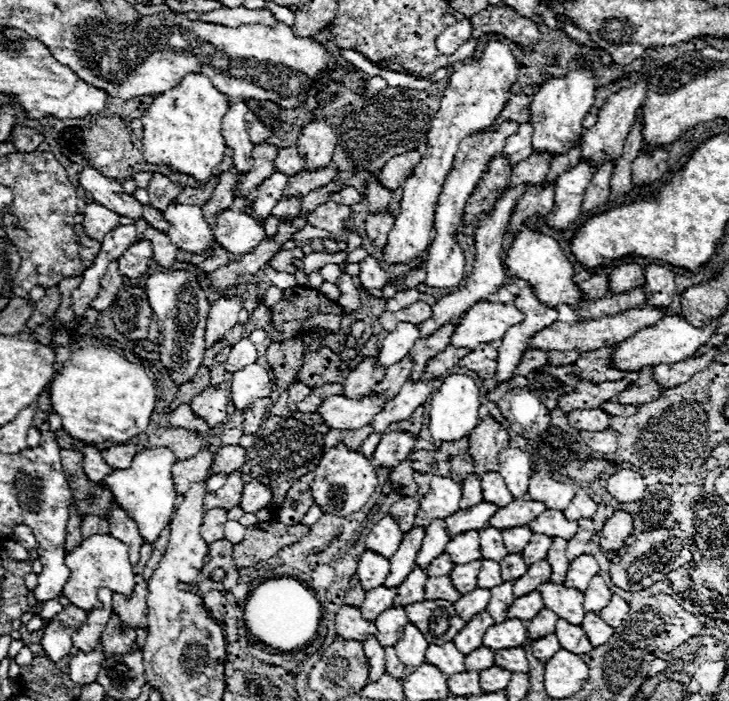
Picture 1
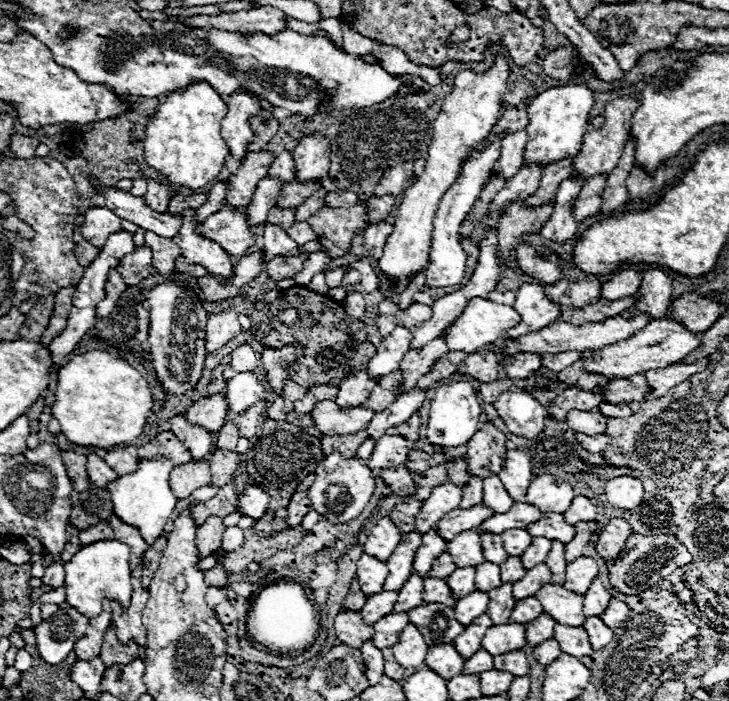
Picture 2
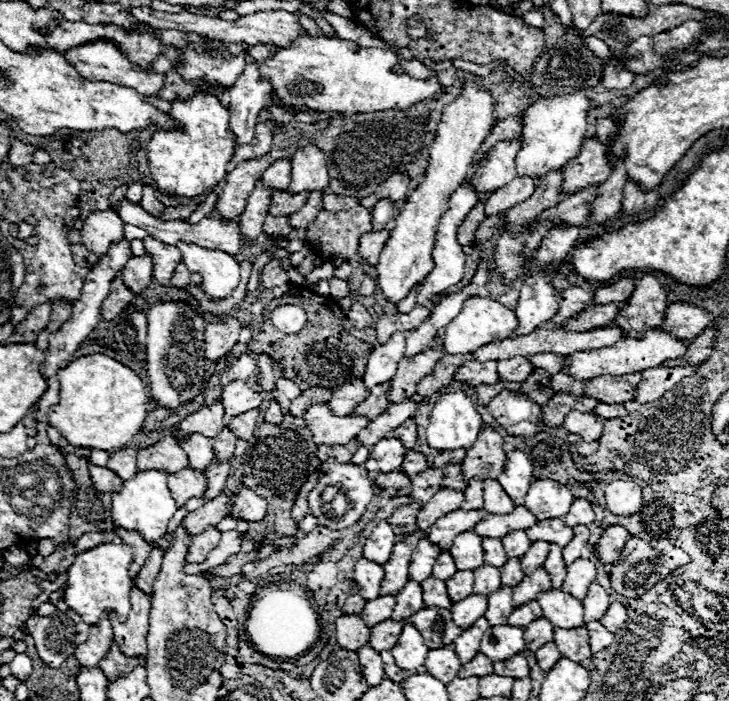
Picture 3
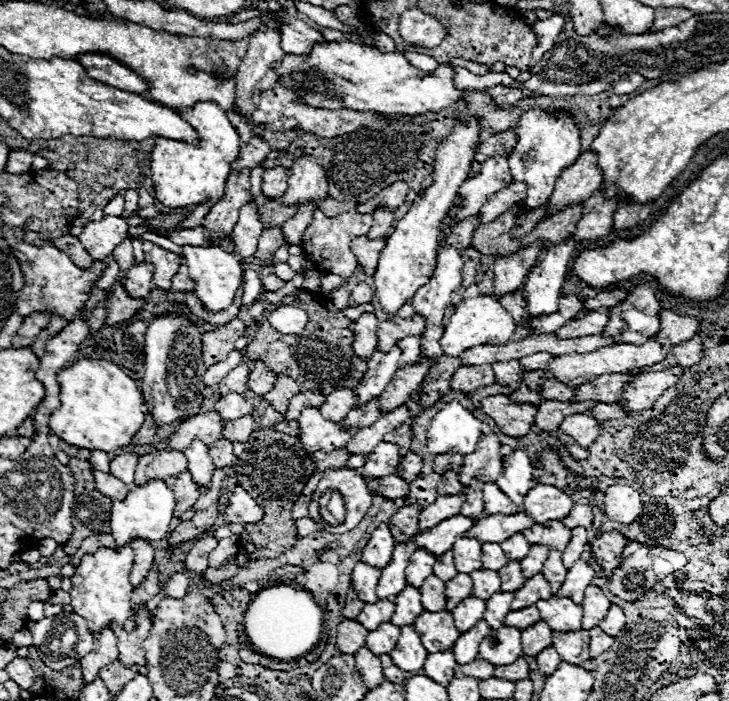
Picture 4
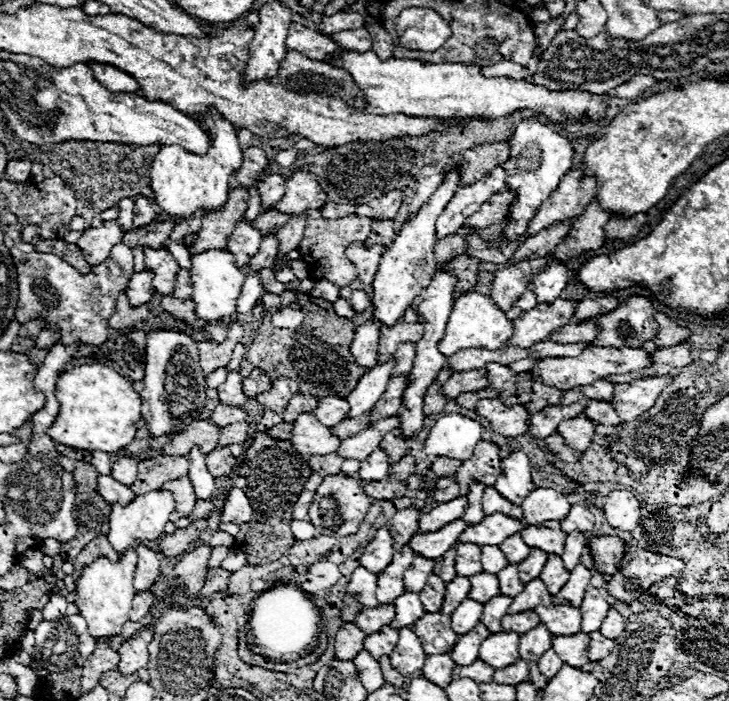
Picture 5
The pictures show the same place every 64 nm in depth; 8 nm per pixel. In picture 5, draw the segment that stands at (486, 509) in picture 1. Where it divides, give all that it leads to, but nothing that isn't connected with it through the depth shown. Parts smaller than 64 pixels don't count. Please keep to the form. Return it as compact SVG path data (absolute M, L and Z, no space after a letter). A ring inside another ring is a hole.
M456 520L456 522L450 522L446 524L444 528L440 528L438 532L416 532L412 536L412 540L408 542L414 550L414 554L420 554L420 556L428 556L430 560L436 560L440 558L448 548L452 548L460 534L468 528L468 522L466 520Z

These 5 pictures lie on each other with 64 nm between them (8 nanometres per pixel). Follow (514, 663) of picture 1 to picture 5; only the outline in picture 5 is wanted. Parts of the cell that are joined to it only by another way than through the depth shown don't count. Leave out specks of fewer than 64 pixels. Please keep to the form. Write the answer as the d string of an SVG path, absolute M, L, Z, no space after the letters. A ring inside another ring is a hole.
M516 660L516 664L510 664L508 668L496 668L494 680L500 684L520 684L528 680L528 664L524 660Z

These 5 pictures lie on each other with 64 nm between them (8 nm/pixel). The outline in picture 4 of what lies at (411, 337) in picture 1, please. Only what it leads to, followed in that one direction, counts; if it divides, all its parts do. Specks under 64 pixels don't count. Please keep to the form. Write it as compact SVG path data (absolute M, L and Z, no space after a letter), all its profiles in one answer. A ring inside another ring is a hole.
M400 340L392 346L390 352L380 352L378 348L374 350L372 358L368 360L368 370L364 372L360 384L356 386L356 392L360 392L360 400L356 402L356 406L366 404L372 396L384 392L388 382L394 378L400 354L402 354Z

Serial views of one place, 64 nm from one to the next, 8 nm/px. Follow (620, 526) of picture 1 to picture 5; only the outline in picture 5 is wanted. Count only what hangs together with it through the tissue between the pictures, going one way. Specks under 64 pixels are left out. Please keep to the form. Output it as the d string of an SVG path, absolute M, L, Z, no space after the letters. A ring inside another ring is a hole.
M596 536L588 542L590 554L594 558L594 566L600 574L616 574L620 568L620 560L624 554L624 540L618 536Z

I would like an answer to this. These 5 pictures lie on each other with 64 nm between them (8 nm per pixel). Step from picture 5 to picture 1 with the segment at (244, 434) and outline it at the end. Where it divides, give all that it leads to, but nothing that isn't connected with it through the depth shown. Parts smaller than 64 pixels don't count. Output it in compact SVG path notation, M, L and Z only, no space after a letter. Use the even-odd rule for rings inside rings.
M262 398L262 400L256 400L252 402L244 412L246 412L246 418L244 418L244 434L256 434L262 426L262 422L266 420L266 414L272 406L272 400L270 398Z

